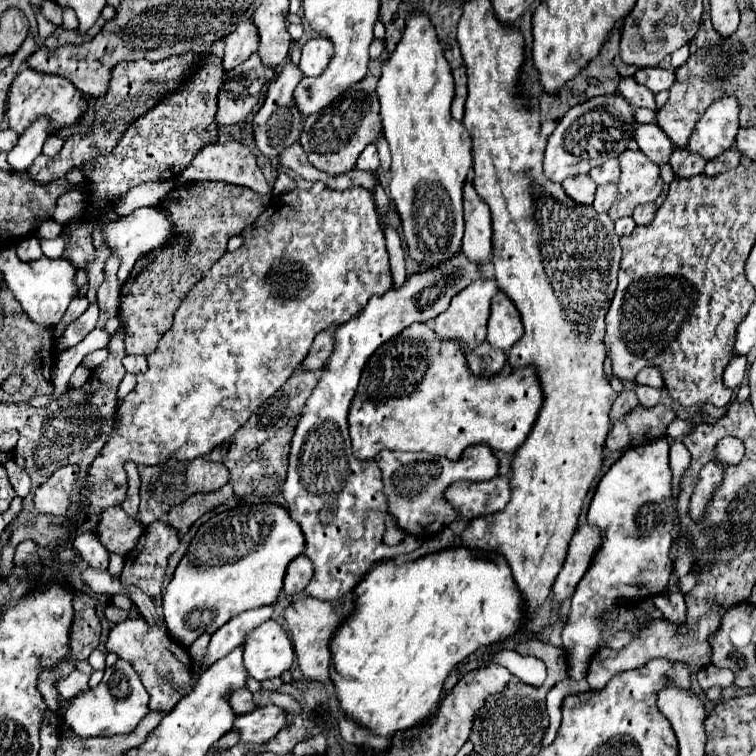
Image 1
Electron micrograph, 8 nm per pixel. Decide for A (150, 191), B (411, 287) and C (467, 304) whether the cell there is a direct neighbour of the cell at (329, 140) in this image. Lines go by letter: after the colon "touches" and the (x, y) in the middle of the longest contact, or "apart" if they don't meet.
A: apart
B: apart
C: apart

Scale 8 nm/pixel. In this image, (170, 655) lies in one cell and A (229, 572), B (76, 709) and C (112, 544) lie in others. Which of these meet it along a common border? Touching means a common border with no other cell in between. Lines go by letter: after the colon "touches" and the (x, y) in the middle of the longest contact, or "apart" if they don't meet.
A: touches (172, 635)
B: touches (140, 679)
C: apart

